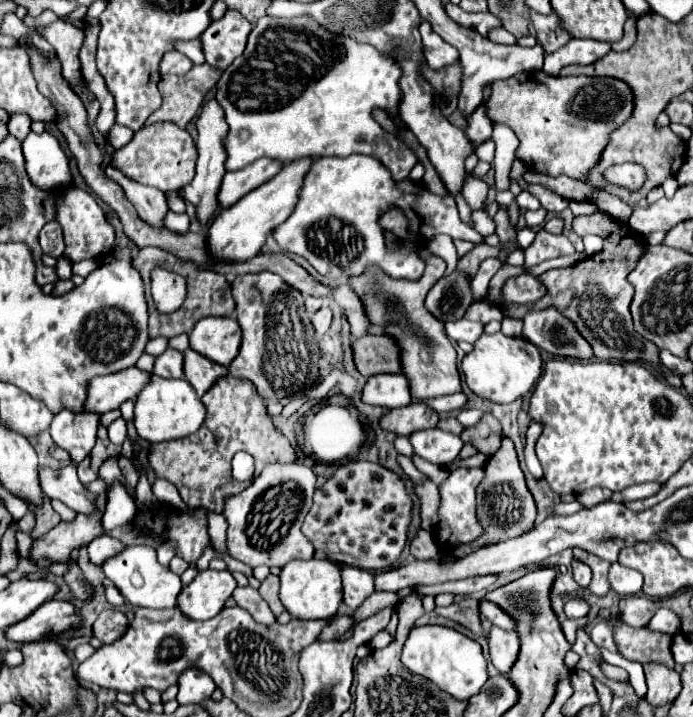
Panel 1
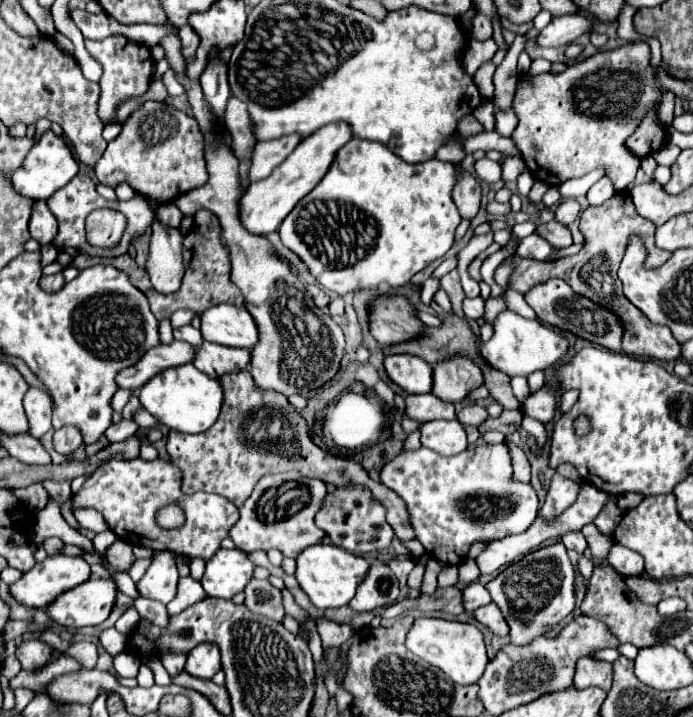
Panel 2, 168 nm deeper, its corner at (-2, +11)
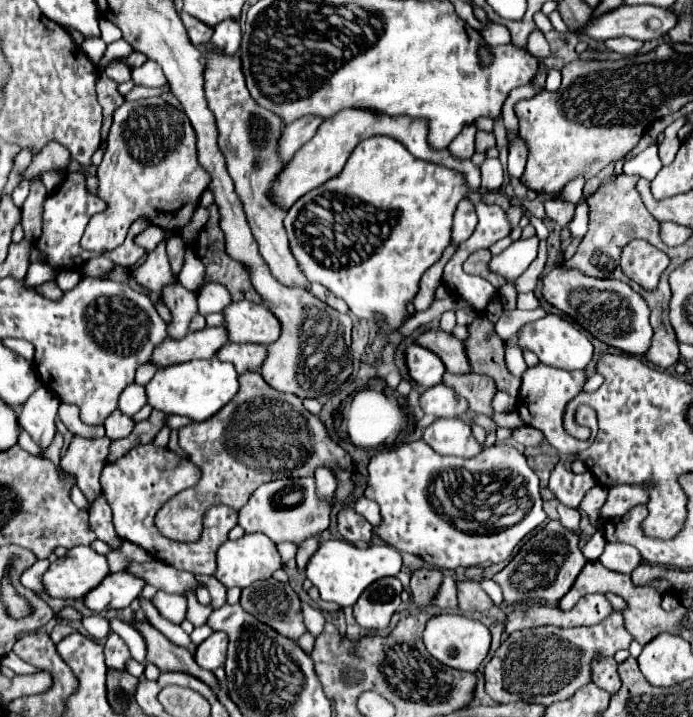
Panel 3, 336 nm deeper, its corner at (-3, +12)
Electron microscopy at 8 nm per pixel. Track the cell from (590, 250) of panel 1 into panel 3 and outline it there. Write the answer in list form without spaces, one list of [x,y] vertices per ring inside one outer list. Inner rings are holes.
[[[582,194],[578,206],[576,206],[576,214],[574,214],[574,220],[570,222],[570,232],[571,237],[561,243],[560,254],[563,255],[568,245],[571,243],[574,238],[582,240],[588,232],[588,194]]]

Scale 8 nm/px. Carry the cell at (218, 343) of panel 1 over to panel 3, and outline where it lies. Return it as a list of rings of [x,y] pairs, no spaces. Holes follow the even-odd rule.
[[[234,302],[224,308],[226,330],[230,342],[256,342],[256,344],[272,344],[266,340],[278,340],[282,326],[280,320],[266,308],[264,304],[252,302]]]

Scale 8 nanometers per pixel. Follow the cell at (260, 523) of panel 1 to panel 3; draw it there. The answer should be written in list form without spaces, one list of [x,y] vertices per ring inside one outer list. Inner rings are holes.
[[[278,478],[256,488],[246,506],[238,512],[238,524],[246,532],[266,532],[276,544],[302,544],[308,536],[324,532],[330,526],[330,508],[318,500],[312,478]]]

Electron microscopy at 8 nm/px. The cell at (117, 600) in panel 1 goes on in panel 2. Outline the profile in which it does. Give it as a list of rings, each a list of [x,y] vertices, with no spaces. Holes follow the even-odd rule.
[[[141,595],[134,600],[134,607],[138,610],[141,617],[149,619],[160,627],[166,627],[168,615],[166,606],[158,601],[153,601],[142,597]]]

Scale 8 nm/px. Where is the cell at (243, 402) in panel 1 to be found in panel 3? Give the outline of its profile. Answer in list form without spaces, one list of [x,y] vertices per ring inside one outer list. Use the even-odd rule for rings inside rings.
[[[260,372],[240,376],[238,396],[222,412],[210,420],[180,428],[180,446],[192,462],[200,464],[202,480],[198,486],[170,498],[156,514],[160,534],[178,542],[196,542],[200,538],[202,516],[210,506],[224,504],[240,510],[262,482],[276,480],[278,474],[300,478],[312,476],[318,466],[338,468],[352,462],[348,452],[330,438],[328,428],[302,406],[298,396],[270,388]]]

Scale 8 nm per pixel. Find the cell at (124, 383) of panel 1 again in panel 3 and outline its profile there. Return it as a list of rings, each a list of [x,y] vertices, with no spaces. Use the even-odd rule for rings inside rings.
[[[224,326],[204,328],[190,332],[182,340],[164,340],[152,354],[152,362],[158,366],[172,366],[178,362],[212,358],[228,342],[228,332]]]

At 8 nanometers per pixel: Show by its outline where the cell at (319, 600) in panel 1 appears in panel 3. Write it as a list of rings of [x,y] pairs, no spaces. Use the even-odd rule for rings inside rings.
[[[328,540],[328,542],[322,542],[316,554],[310,558],[308,580],[318,588],[322,600],[336,602],[340,608],[346,608],[346,606],[352,606],[372,582],[384,576],[398,576],[400,568],[402,568],[400,552],[386,544],[356,548],[346,540]]]

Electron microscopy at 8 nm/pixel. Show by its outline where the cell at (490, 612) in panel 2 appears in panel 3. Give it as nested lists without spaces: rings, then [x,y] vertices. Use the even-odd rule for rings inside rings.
[[[458,580],[458,608],[460,612],[488,612],[494,604],[482,590],[480,580]]]

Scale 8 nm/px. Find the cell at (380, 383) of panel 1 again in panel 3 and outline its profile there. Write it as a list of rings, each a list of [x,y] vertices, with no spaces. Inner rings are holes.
[[[412,344],[406,350],[406,360],[408,360],[410,376],[416,384],[420,384],[424,388],[432,388],[442,382],[446,368],[432,350],[422,348],[420,344]]]

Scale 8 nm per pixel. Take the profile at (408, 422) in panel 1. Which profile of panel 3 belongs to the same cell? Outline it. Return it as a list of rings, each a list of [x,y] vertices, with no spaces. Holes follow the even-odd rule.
[[[436,384],[422,392],[420,406],[426,414],[434,414],[436,418],[454,418],[468,410],[468,402],[444,384]]]

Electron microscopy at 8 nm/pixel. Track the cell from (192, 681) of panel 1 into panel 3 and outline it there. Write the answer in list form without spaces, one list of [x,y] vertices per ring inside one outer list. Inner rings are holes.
[[[214,632],[210,638],[206,638],[196,652],[196,662],[206,670],[216,670],[224,666],[228,650],[228,634],[226,632]]]

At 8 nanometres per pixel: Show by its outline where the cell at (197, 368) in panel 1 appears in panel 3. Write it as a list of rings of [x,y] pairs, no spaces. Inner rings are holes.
[[[228,342],[226,346],[220,348],[220,352],[216,354],[220,360],[232,362],[240,374],[252,370],[260,370],[262,362],[266,360],[266,346],[262,344],[232,344]]]

